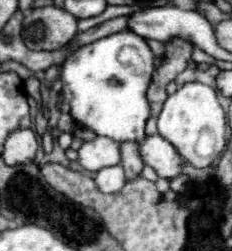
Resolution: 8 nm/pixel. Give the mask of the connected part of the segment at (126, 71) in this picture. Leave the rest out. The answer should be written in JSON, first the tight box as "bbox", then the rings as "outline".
{"bbox":[61,30,155,142],"outline":[[[131,30],[81,46],[81,50],[73,52],[61,66],[61,94],[71,106],[73,120],[79,126],[115,142],[141,142],[141,138],[145,138],[145,122],[151,114],[145,92],[155,70],[153,60],[153,52],[149,50],[145,38],[133,34]]]}

